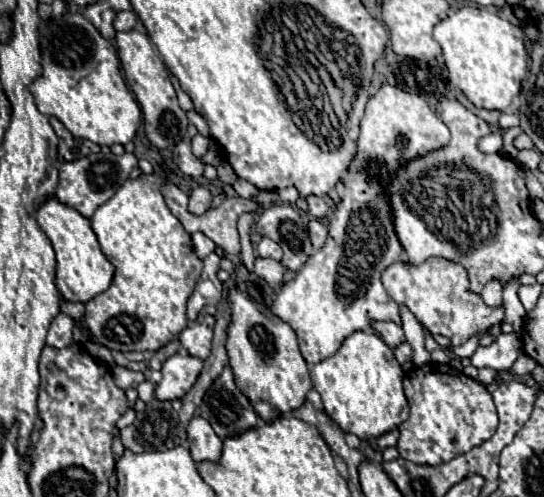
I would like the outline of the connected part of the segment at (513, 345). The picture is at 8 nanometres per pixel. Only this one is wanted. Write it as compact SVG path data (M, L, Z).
M499 333L495 343L489 347L479 347L471 357L477 369L491 367L495 371L507 371L521 353L521 339L517 333Z

